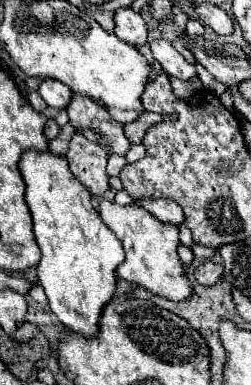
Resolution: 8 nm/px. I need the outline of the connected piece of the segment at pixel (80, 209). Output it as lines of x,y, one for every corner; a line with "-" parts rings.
25,150
19,160
19,172
25,180
25,202
31,210
35,238
41,248
37,280
43,286
49,300
49,308
51,312
55,312
59,322
89,338
97,332
99,314
103,306
115,294
115,268
119,266
119,262
123,262
123,246
113,234
113,230
109,230
109,226
101,220
99,212
93,208
91,192
73,176
65,156
57,156
51,150

